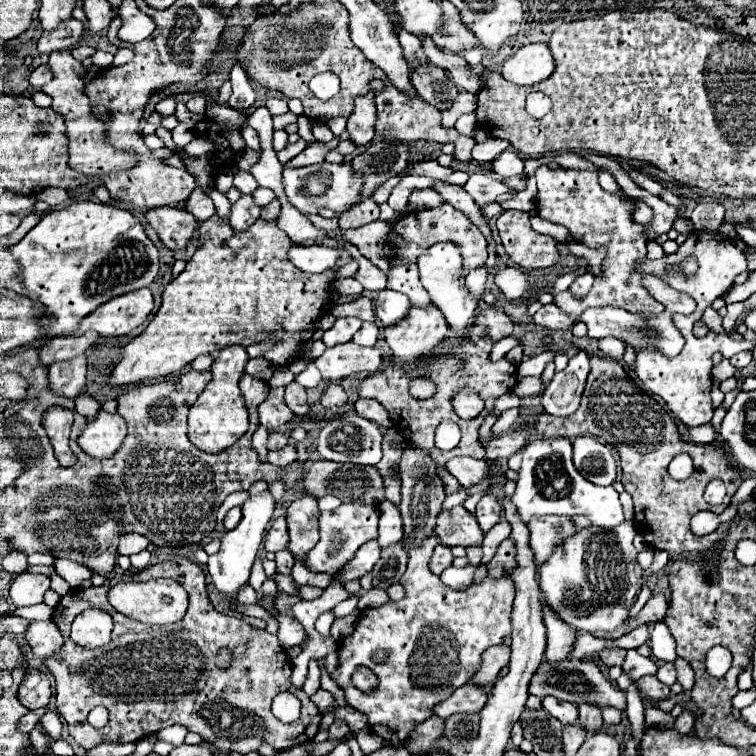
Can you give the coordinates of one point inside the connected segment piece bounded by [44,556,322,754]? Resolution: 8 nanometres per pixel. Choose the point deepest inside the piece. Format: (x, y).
(151, 677)

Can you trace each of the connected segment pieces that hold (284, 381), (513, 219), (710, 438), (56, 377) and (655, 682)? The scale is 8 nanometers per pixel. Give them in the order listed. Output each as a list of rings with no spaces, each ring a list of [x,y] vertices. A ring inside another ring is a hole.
[[[276,368],[272,380],[268,382],[270,386],[288,386],[294,380],[294,374],[288,368]]]
[[[506,210],[498,216],[496,228],[500,232],[506,254],[520,268],[538,270],[558,264],[558,242],[552,236],[534,232],[528,212]]]
[[[706,424],[700,428],[690,428],[688,434],[690,434],[690,440],[698,442],[698,444],[710,444],[716,440],[716,430],[712,428],[712,424]]]
[[[86,354],[50,366],[50,388],[62,396],[76,398],[86,386]]]
[[[644,676],[644,678],[640,678],[640,680],[636,682],[636,686],[640,688],[640,692],[642,692],[644,696],[652,698],[654,702],[664,700],[664,698],[670,696],[670,688],[668,688],[666,684],[662,684],[656,676]]]

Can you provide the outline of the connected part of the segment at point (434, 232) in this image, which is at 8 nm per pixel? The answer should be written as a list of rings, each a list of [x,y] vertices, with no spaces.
[[[448,202],[442,204],[442,206],[438,206],[438,208],[430,208],[430,210],[420,210],[420,212],[406,214],[404,218],[400,218],[396,222],[396,226],[388,234],[388,238],[392,238],[392,244],[396,246],[398,256],[404,258],[404,260],[408,260],[408,262],[416,262],[416,258],[428,246],[432,246],[432,242],[438,242],[438,240],[444,240],[444,238],[454,240],[464,250],[464,274],[468,274],[478,264],[486,262],[486,258],[488,258],[484,234],[468,220],[468,216],[464,212],[456,210]]]

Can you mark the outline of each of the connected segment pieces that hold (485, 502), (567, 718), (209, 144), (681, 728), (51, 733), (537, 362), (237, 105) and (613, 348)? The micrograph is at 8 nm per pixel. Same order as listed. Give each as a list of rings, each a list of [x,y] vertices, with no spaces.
[[[482,496],[476,508],[476,520],[482,528],[482,532],[488,532],[496,522],[500,522],[502,514],[502,504],[496,500],[496,496]]]
[[[553,696],[542,699],[542,707],[548,714],[558,718],[562,724],[578,724],[578,708],[570,702],[562,702]]]
[[[198,136],[190,144],[184,146],[184,152],[190,156],[204,156],[204,154],[214,152],[214,150],[216,150],[216,144],[212,140],[208,140],[206,136]]]
[[[682,710],[682,714],[676,718],[676,730],[678,730],[680,734],[690,734],[692,728],[694,728],[694,720],[696,720],[694,712]]]
[[[46,710],[46,714],[40,718],[40,726],[50,740],[60,740],[62,738],[62,722],[60,722],[60,716],[56,712]]]
[[[548,352],[548,354],[534,356],[530,360],[524,360],[518,366],[518,376],[520,378],[524,378],[524,376],[540,376],[542,370],[544,370],[544,366],[546,366],[546,362],[550,362],[554,358],[556,358],[556,352]]]
[[[234,64],[230,72],[230,81],[232,84],[232,95],[226,106],[234,110],[250,110],[256,104],[256,90],[252,88],[247,74],[244,74],[240,64]]]
[[[600,338],[598,340],[598,348],[606,354],[606,356],[610,356],[610,358],[614,358],[616,362],[622,362],[622,354],[624,354],[624,344],[618,340],[618,338]]]

